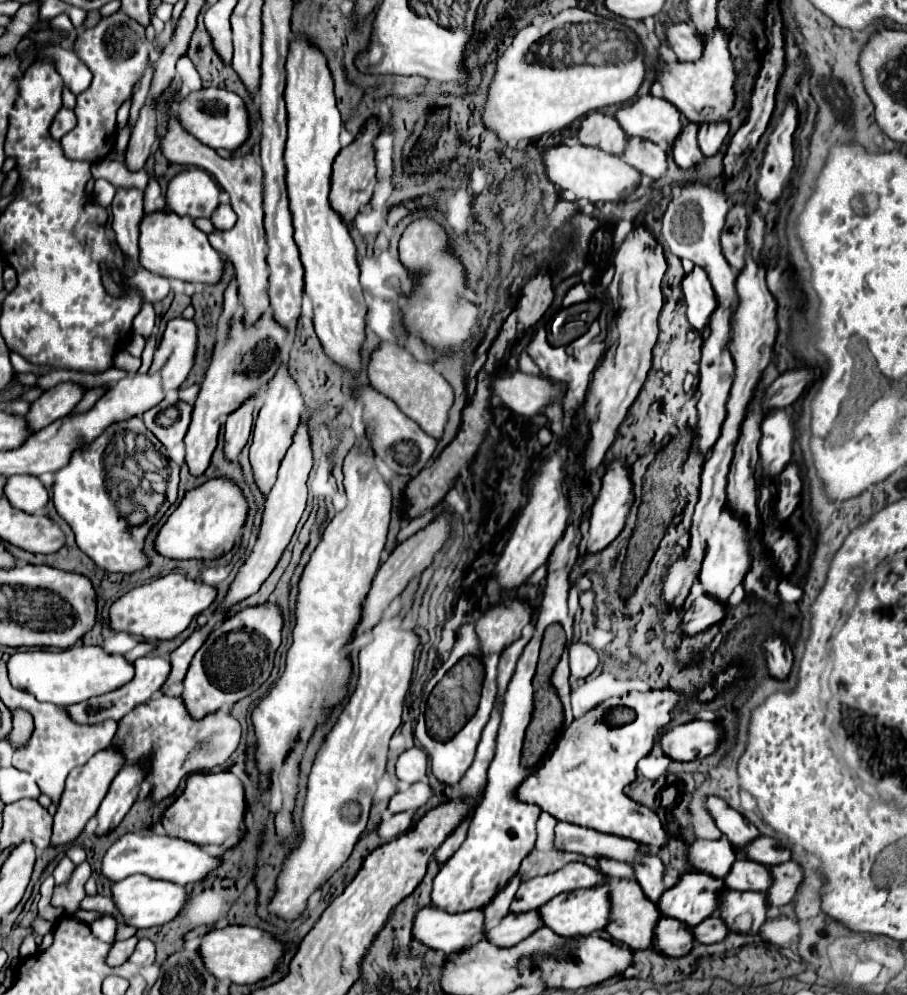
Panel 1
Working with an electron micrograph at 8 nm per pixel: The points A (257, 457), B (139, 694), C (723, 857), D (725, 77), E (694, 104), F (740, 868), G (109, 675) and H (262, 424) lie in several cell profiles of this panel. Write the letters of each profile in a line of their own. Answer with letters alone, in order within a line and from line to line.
A H
B
C
D E
F
G

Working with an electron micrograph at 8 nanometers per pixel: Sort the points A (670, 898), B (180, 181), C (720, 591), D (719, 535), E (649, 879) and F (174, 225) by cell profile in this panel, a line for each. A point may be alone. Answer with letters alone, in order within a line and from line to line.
A
B
C D
E
F

